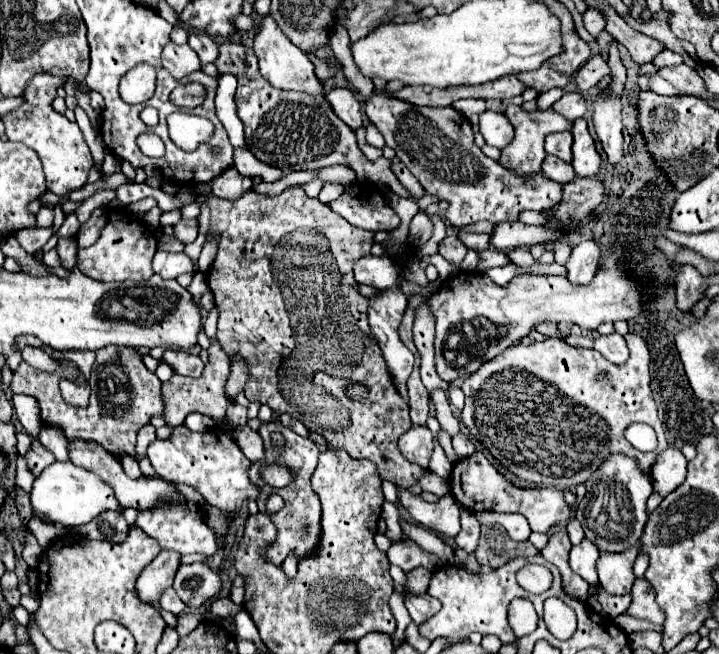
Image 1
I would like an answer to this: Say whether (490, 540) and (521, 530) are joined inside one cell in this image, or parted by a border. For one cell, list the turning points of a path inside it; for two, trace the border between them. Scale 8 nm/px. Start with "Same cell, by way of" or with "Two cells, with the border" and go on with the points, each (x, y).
Two cells, with the border (480, 525), (487, 525), (488, 523), (501, 524), (501, 526), (503, 526), (503, 528), (507, 530), (508, 535), (513, 540), (528, 540)

